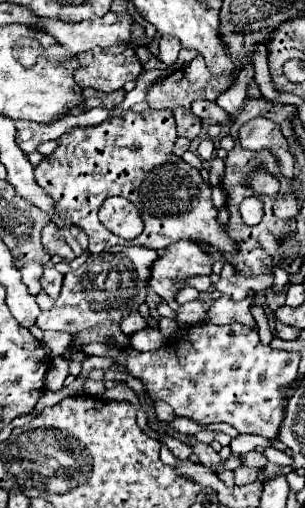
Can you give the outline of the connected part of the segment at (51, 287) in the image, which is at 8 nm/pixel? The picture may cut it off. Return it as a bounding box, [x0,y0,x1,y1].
[41,269,63,299]

